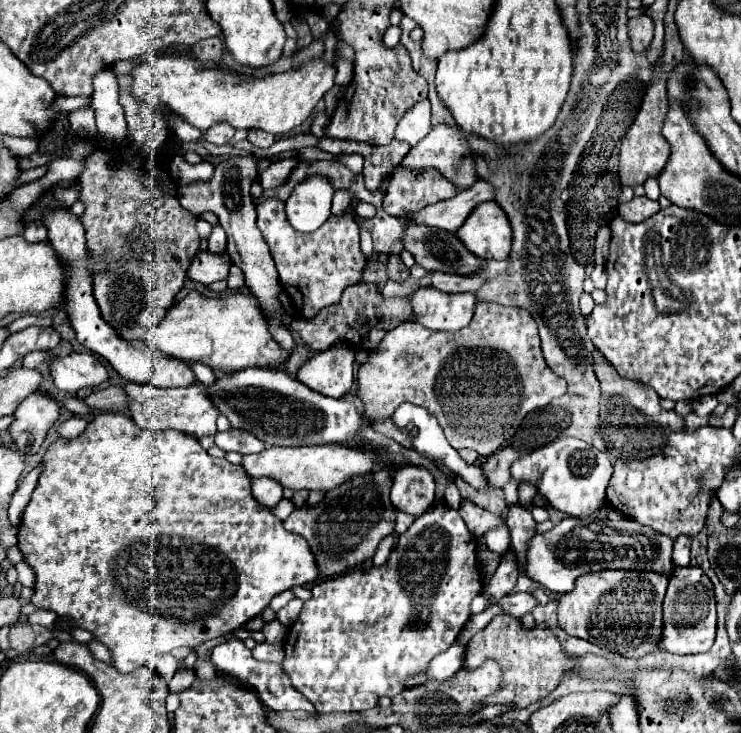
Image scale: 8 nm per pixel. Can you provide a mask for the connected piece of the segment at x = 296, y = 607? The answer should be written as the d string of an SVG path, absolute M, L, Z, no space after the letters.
M292 599L284 609L278 611L278 621L284 625L284 627L290 627L292 623L296 623L298 615L300 615L300 609L302 609L302 601L300 599Z

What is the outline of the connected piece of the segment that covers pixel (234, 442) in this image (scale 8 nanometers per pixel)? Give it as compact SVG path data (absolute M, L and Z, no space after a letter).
M228 429L224 433L216 433L216 445L222 451L236 451L240 455L246 453L260 453L264 449L264 443L250 433L244 433L240 429Z

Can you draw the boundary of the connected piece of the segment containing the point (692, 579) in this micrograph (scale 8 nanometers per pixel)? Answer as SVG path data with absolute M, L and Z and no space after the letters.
M680 567L670 575L670 583L664 597L664 629L660 637L660 649L674 655L708 651L716 637L716 601L714 587L708 575L698 567Z

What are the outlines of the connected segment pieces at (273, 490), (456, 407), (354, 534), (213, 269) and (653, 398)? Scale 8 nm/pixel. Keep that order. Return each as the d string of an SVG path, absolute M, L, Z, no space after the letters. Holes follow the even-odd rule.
M260 477L252 481L252 497L266 509L276 507L276 503L282 499L284 489L280 489L280 485L276 485L276 481L268 479L268 477Z
M478 303L470 325L456 333L434 333L420 323L398 325L378 343L368 361L360 365L356 389L368 421L384 421L392 417L402 403L420 405L438 419L454 449L468 447L482 457L506 447L530 409L540 409L564 393L566 381L552 373L542 357L538 327L532 315L524 309L502 307L496 303Z
M378 469L376 473L368 473L368 475L360 475L360 477L352 477L348 481L344 481L342 485L338 485L336 489L330 489L326 493L326 497L312 507L302 507L302 509L294 509L282 523L284 529L296 535L302 535L314 555L314 561L318 565L318 575L320 577L332 577L336 573L348 573L356 567L360 567L362 563L366 563L368 559L372 559L378 543L386 537L394 533L394 519L396 519L396 511L392 509L390 503L390 485L392 485L392 473L388 469Z
M200 251L196 255L196 261L192 261L192 267L188 269L188 277L202 285L210 285L218 279L228 279L228 259L230 257L226 255L212 255L210 251Z
M598 349L592 351L592 357L594 357L594 373L600 381L600 391L602 391L600 433L602 433L606 451L612 457L618 457L618 459L620 457L624 459L652 457L666 445L666 437L672 431L684 431L684 419L676 411L664 411L652 387L640 381L620 377ZM660 429L664 429L666 435Z

